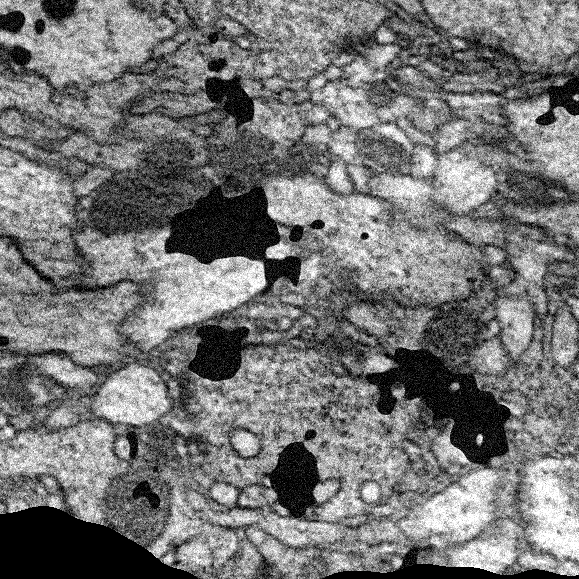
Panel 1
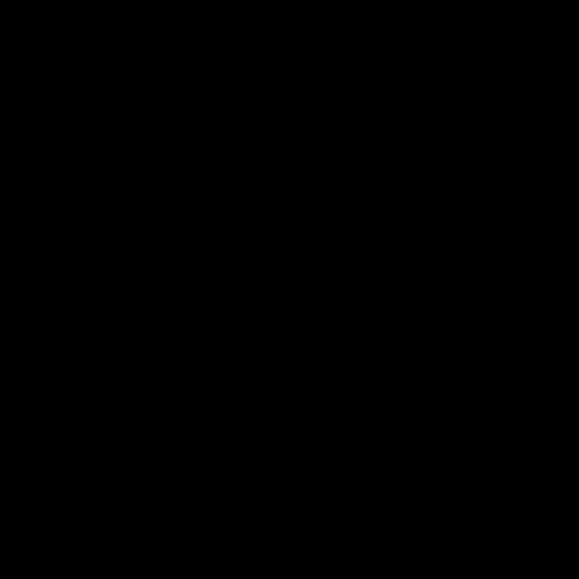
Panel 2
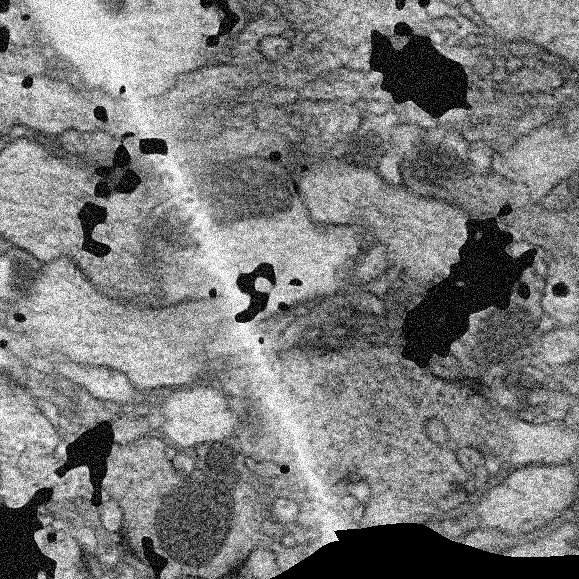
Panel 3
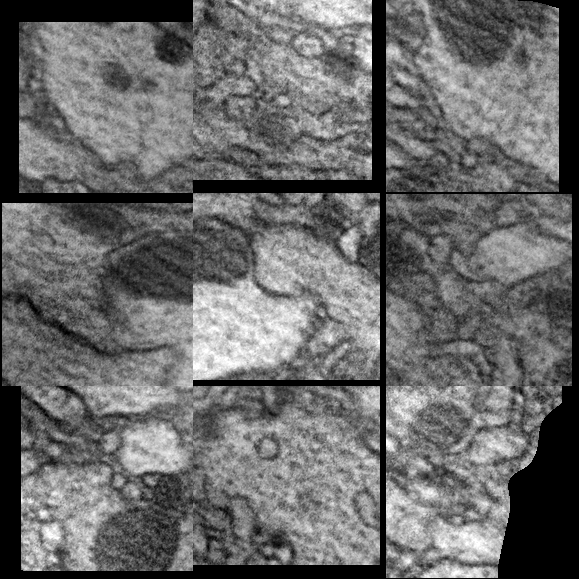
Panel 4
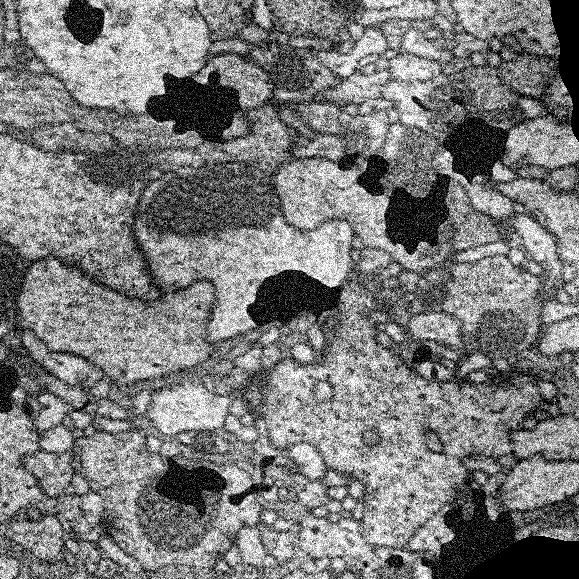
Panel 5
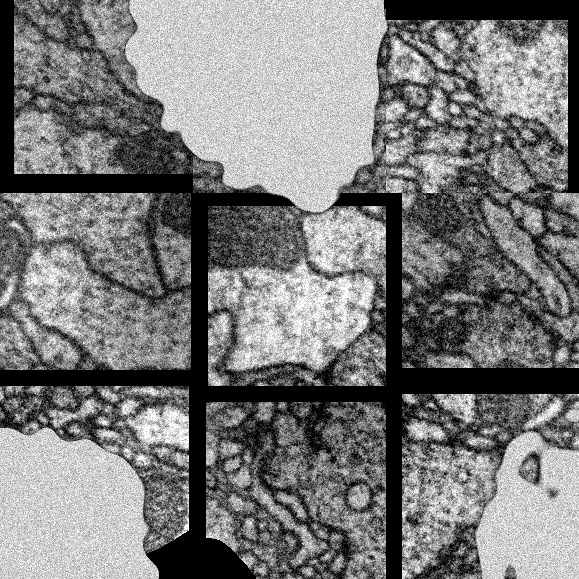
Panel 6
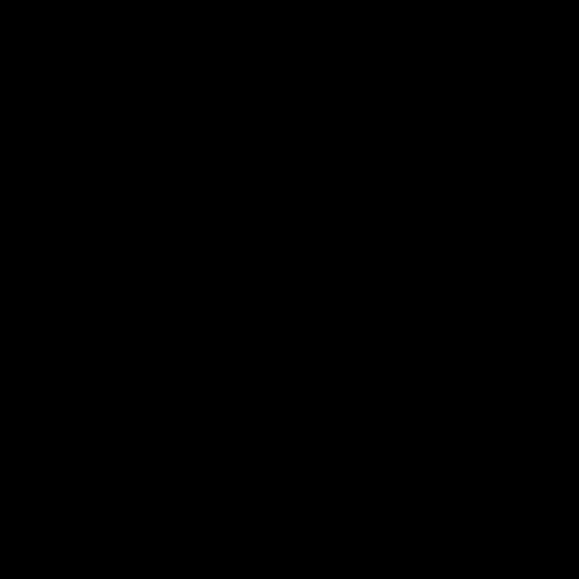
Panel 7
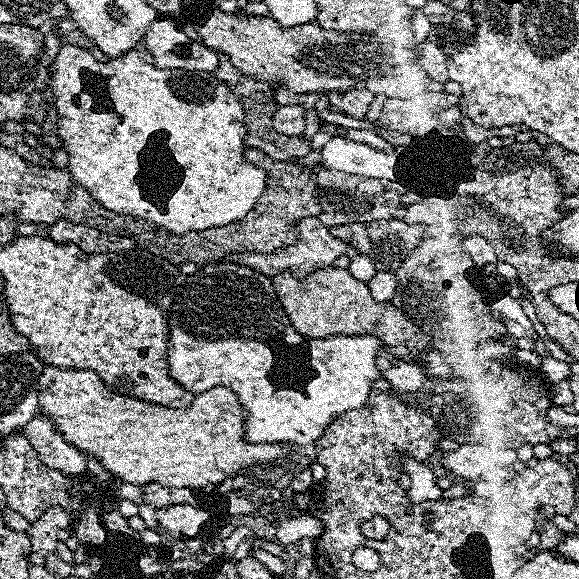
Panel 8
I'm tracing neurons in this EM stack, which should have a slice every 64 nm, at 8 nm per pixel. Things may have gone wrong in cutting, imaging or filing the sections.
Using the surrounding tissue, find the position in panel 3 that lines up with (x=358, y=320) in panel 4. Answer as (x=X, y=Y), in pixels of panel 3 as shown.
(x=408, y=240)

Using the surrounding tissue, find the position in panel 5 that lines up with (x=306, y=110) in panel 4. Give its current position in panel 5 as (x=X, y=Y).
(x=319, y=50)

